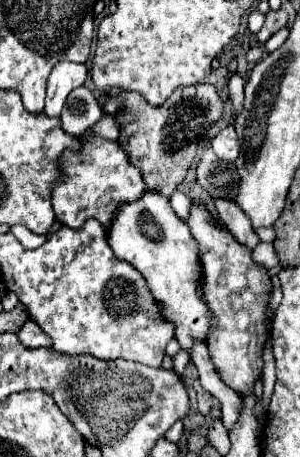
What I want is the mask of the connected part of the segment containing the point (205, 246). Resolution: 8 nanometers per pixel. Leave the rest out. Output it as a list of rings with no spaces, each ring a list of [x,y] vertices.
[[[197,205],[191,209],[191,217],[187,221],[191,235],[199,243],[201,263],[203,263],[203,299],[209,305],[215,319],[219,319],[211,329],[207,347],[209,355],[223,377],[223,381],[237,391],[239,395],[253,393],[255,381],[263,375],[263,347],[269,337],[267,327],[267,307],[273,291],[271,279],[267,271],[257,267],[255,285],[249,281],[249,271],[253,269],[251,249],[243,247],[229,231],[213,223],[211,213]]]

